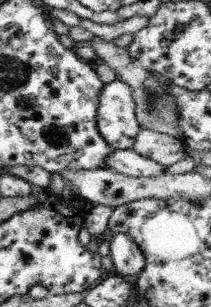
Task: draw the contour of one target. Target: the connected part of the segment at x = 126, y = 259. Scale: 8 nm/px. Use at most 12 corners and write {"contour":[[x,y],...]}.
{"contour":[[128,234],[110,244],[115,273],[133,280],[144,252]]}

